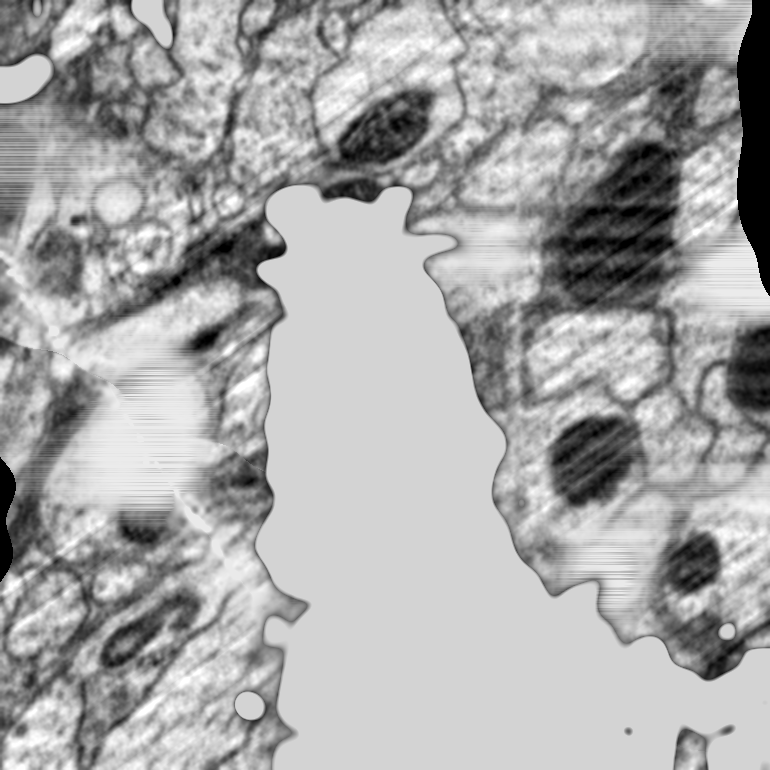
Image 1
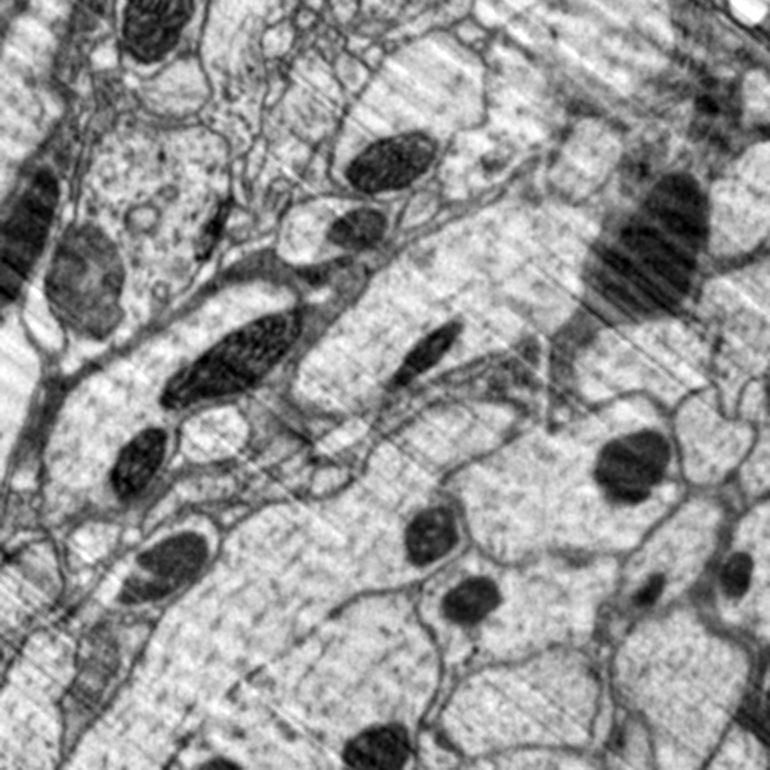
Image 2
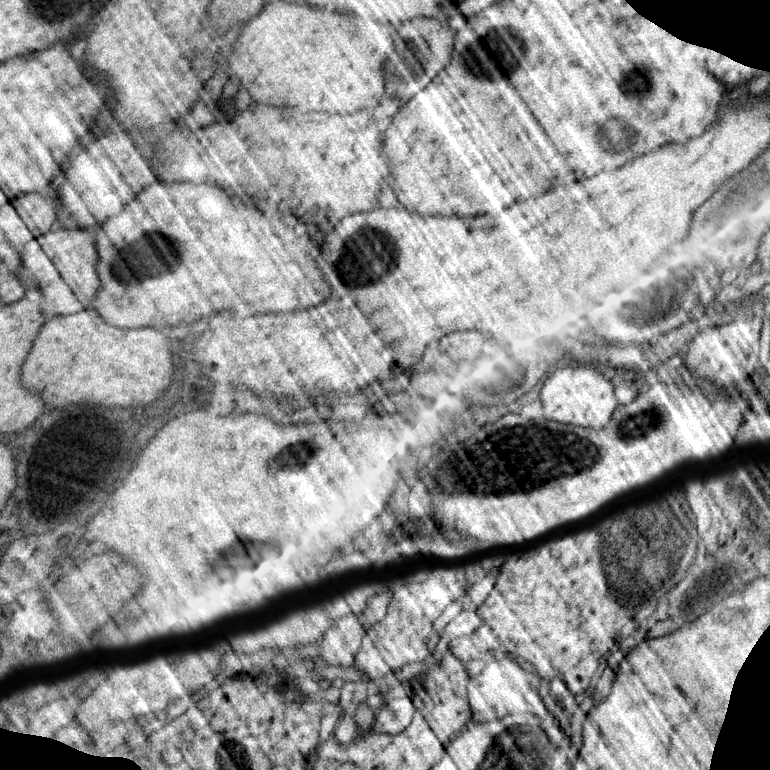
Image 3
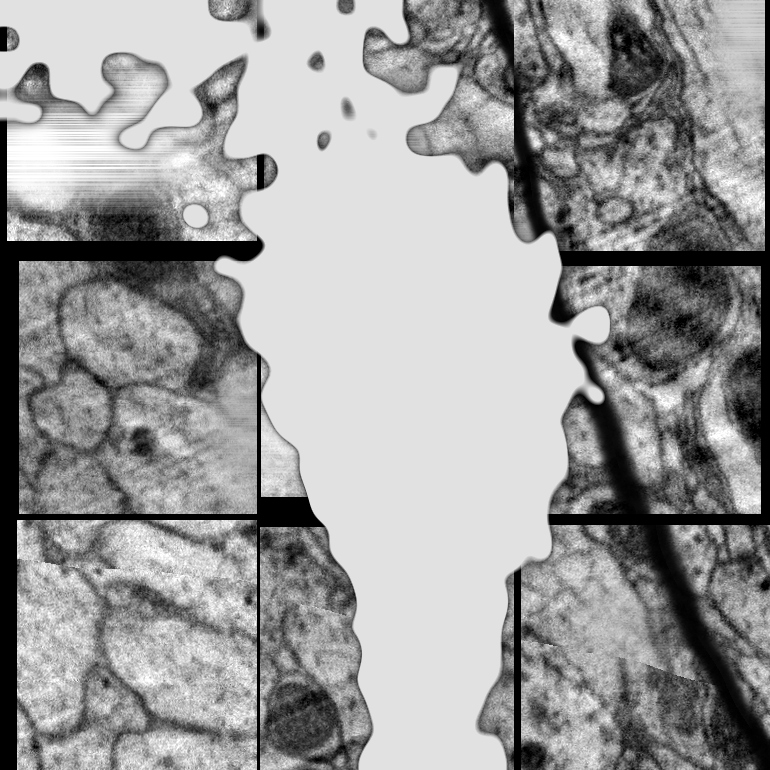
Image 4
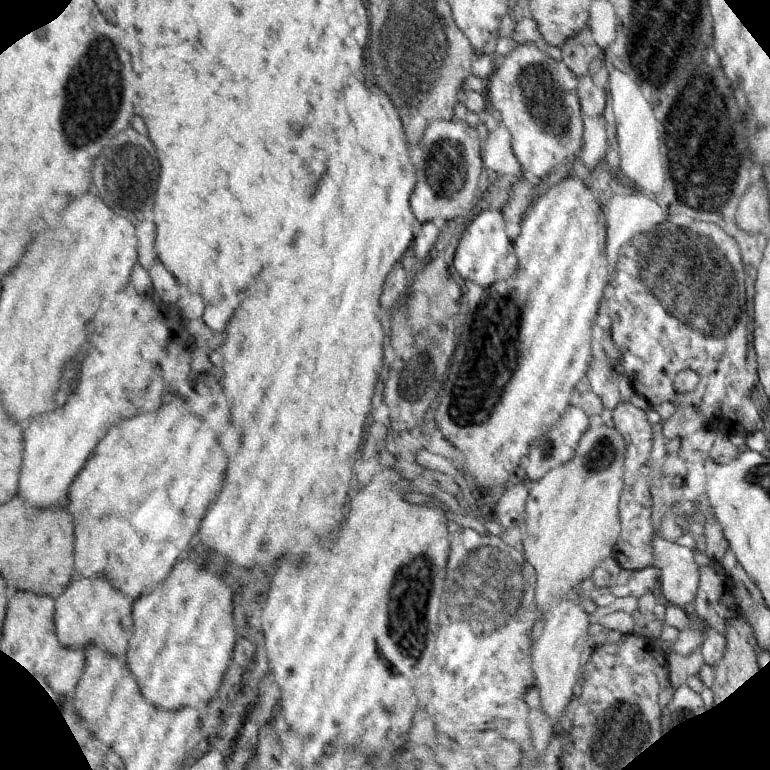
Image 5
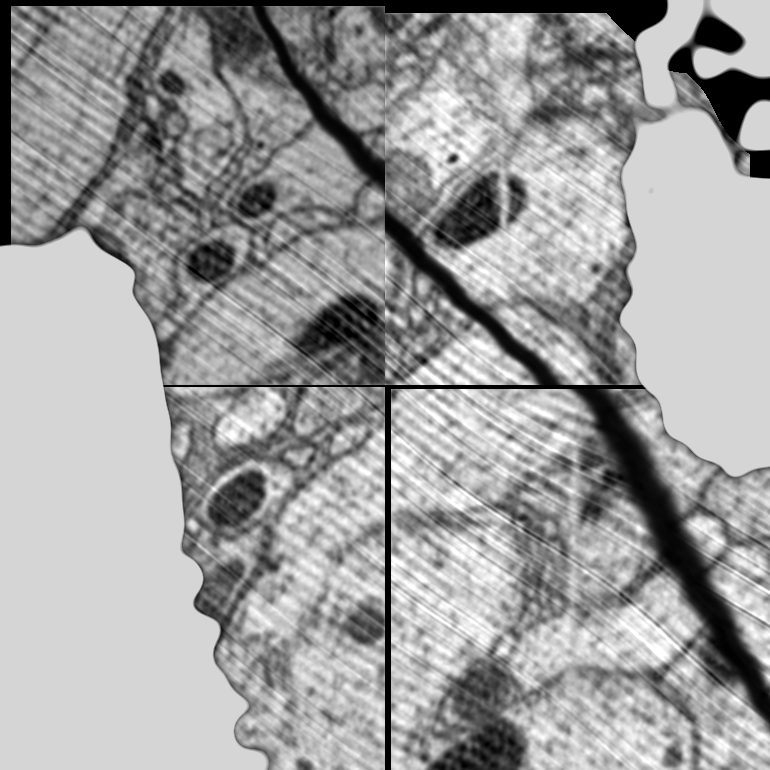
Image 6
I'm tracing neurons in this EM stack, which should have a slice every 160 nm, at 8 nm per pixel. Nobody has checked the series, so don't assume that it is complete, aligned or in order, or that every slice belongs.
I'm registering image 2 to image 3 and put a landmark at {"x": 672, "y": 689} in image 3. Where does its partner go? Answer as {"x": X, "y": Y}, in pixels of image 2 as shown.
{"x": 17, "y": 151}

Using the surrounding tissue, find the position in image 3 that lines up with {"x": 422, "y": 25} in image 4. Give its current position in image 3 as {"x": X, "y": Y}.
{"x": 269, "y": 662}

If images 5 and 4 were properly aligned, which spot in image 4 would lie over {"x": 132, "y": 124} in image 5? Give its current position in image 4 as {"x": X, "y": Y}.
{"x": 337, "y": 752}

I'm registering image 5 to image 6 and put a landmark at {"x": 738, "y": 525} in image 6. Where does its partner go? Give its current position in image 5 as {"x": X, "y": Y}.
{"x": 15, "y": 536}

